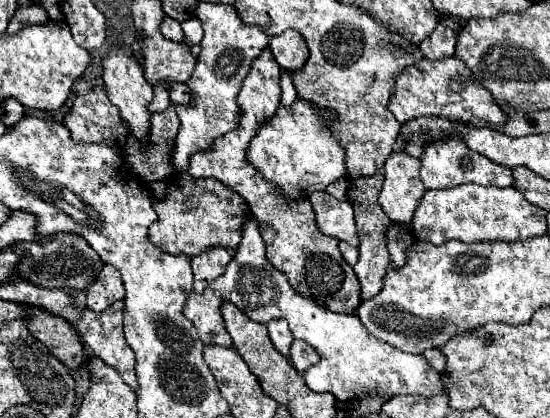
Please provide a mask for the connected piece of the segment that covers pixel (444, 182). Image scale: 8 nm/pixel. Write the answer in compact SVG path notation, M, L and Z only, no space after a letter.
M451 138L451 140L441 140L425 148L425 154L421 156L421 180L425 188L451 188L459 184L481 184L481 186L511 186L513 176L511 170L501 166L501 164L491 164L489 158L473 152L467 148L467 144L461 138Z

